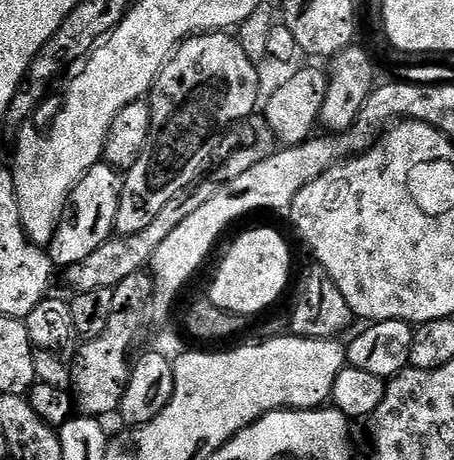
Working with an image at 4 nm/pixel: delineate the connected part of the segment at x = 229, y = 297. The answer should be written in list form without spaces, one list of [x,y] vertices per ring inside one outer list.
[[[251,229],[231,245],[211,281],[209,299],[231,313],[252,315],[267,309],[287,289],[291,277],[291,249],[275,229]]]

